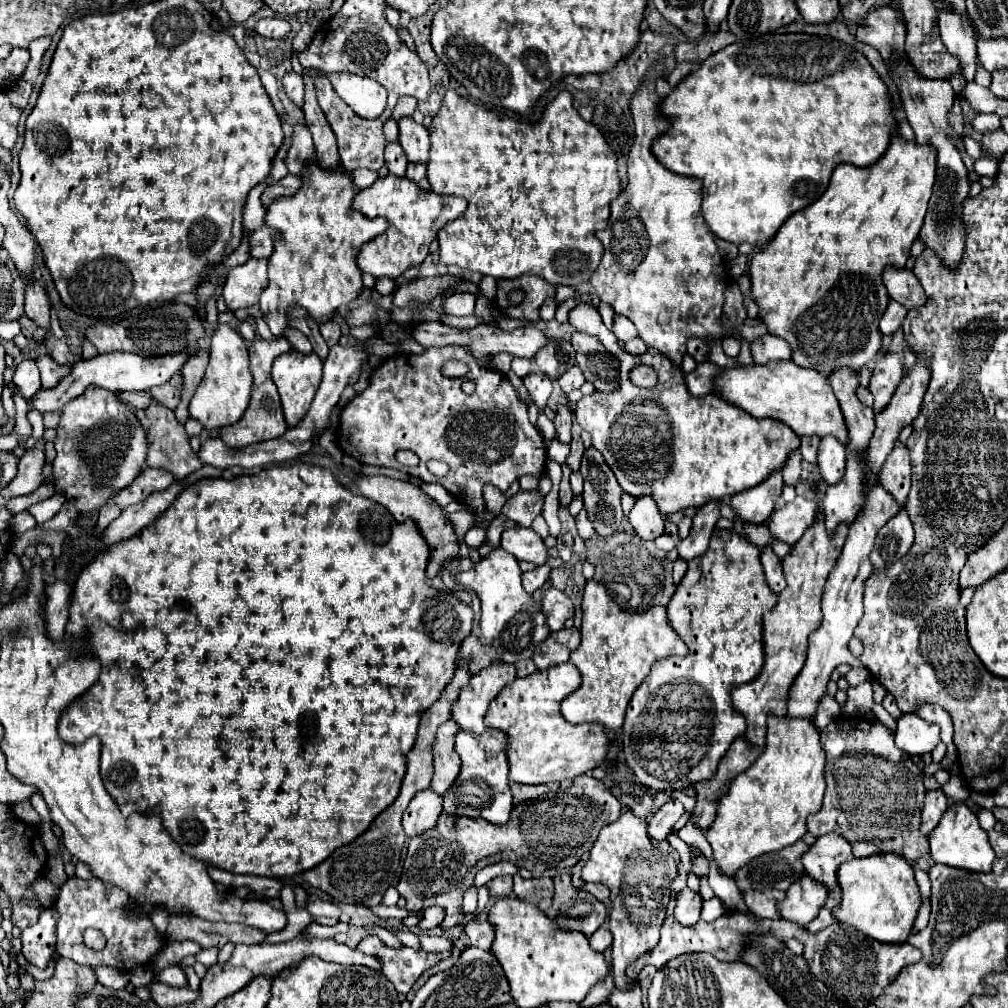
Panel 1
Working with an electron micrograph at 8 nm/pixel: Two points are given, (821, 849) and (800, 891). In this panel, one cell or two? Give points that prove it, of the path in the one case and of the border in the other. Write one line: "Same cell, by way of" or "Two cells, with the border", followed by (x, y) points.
Two cells, with the border (805, 871), (808, 872), (809, 877), (813, 878), (813, 881), (821, 882), (828, 889), (828, 901), (824, 904), (824, 907)

